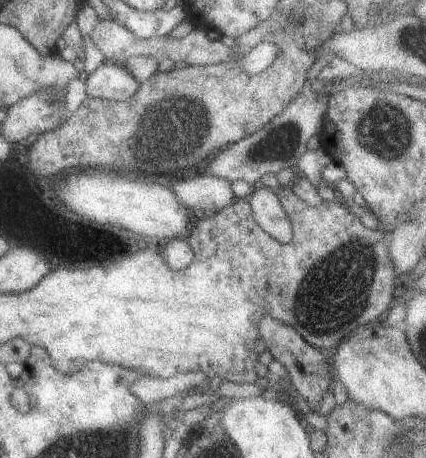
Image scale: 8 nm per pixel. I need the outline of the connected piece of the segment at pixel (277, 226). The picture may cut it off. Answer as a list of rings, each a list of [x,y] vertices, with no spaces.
[[[258,184],[247,196],[252,220],[272,239],[285,243],[291,239],[291,226],[279,203],[276,190]]]

